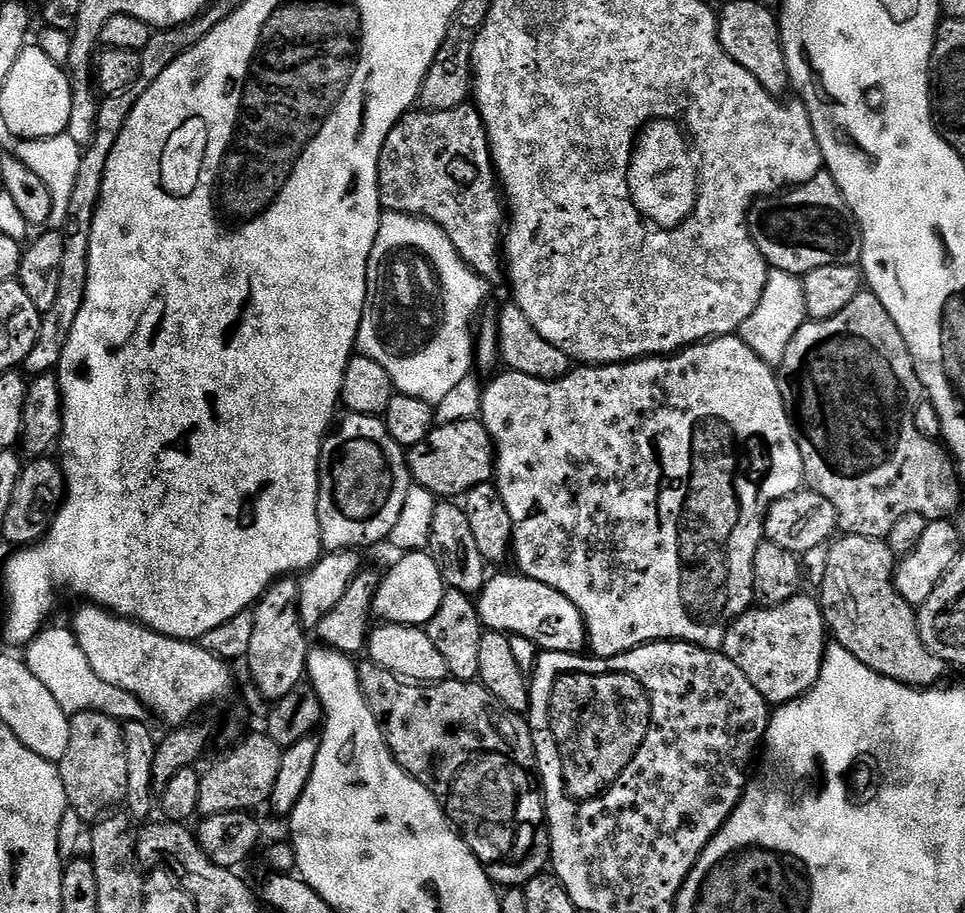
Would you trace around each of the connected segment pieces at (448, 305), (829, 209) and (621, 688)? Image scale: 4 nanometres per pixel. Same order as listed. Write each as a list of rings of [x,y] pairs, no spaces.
[[[384,212],[380,218],[374,250],[368,259],[368,281],[366,282],[366,298],[364,299],[365,309],[362,314],[360,329],[356,335],[359,351],[365,356],[374,358],[374,362],[378,362],[378,366],[382,366],[382,370],[386,370],[386,374],[390,374],[393,389],[399,395],[414,396],[417,400],[434,406],[438,402],[442,402],[442,398],[446,398],[446,394],[450,394],[450,390],[454,390],[454,386],[458,386],[458,382],[462,382],[473,371],[474,321],[477,319],[476,311],[483,306],[484,299],[488,296],[488,288],[490,288],[489,281],[483,280],[469,268],[468,264],[458,254],[458,250],[454,250],[450,238],[437,224],[429,220],[421,220],[418,216],[407,216],[401,212]]]
[[[827,170],[810,182],[757,200],[748,210],[748,233],[765,262],[789,276],[803,277],[805,272],[818,270],[818,266],[860,263],[860,233],[844,195]]]
[[[579,670],[556,672],[552,684],[548,684],[544,731],[551,733],[559,748],[565,793],[581,802],[603,795],[633,760],[647,732],[645,722],[650,719],[648,693],[632,676],[621,672],[606,675],[584,675]]]

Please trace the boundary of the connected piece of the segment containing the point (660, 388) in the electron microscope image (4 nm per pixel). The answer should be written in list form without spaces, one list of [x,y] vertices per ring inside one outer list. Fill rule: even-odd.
[[[733,334],[691,344],[667,358],[576,366],[559,380],[539,380],[507,370],[501,373],[489,384],[483,385],[478,419],[487,428],[495,448],[494,483],[509,514],[510,552],[514,560],[516,556],[519,575],[529,576],[534,582],[542,582],[558,590],[578,608],[588,630],[591,655],[601,660],[657,642],[696,644],[709,650],[723,649],[729,624],[754,604],[754,550],[758,550],[762,543],[764,515],[774,502],[801,491],[805,483],[804,463],[796,445],[796,432],[784,408],[773,365],[762,362],[739,335]],[[683,520],[684,568],[680,565],[680,523]]]

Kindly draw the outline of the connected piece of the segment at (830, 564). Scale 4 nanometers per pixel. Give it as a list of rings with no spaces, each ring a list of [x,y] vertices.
[[[841,535],[839,538],[831,541],[828,548],[828,557],[826,558],[826,574],[822,578],[822,582],[818,586],[818,603],[820,609],[824,611],[824,622],[827,631],[830,633],[831,639],[837,644],[841,644],[846,650],[850,650],[850,654],[854,654],[854,658],[858,658],[858,662],[862,662],[870,670],[874,670],[878,675],[884,676],[887,680],[893,680],[899,684],[905,684],[907,688],[931,688],[939,685],[940,680],[946,671],[946,665],[942,658],[938,658],[934,654],[930,654],[926,650],[926,646],[922,642],[922,638],[918,634],[918,626],[916,625],[917,609],[911,604],[907,604],[902,597],[896,592],[894,585],[894,560],[893,554],[888,545],[887,539],[874,540],[870,538],[862,538],[861,536]]]

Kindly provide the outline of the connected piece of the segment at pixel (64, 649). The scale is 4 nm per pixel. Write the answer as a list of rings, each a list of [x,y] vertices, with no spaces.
[[[45,627],[26,645],[25,652],[28,653],[23,653],[22,659],[30,673],[50,690],[51,697],[58,702],[65,714],[71,718],[79,712],[97,712],[121,722],[143,721],[146,716],[144,704],[126,690],[118,690],[116,686],[110,686],[110,682],[102,682],[102,678],[90,670],[90,662],[86,654],[82,654],[82,646],[78,646],[71,627],[52,627]]]

